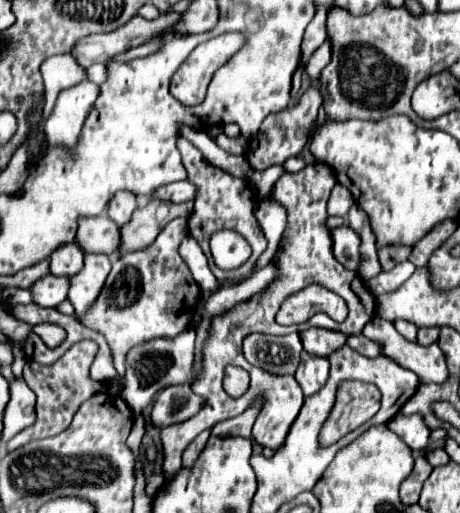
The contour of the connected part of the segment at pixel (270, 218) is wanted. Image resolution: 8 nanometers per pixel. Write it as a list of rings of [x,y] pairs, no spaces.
[[[260,200],[256,204],[256,218],[266,234],[266,240],[268,240],[268,248],[266,252],[256,260],[256,266],[254,266],[254,272],[264,268],[266,264],[270,264],[270,260],[274,258],[274,252],[278,248],[278,242],[280,242],[280,236],[286,228],[286,210],[276,206],[272,200]]]

